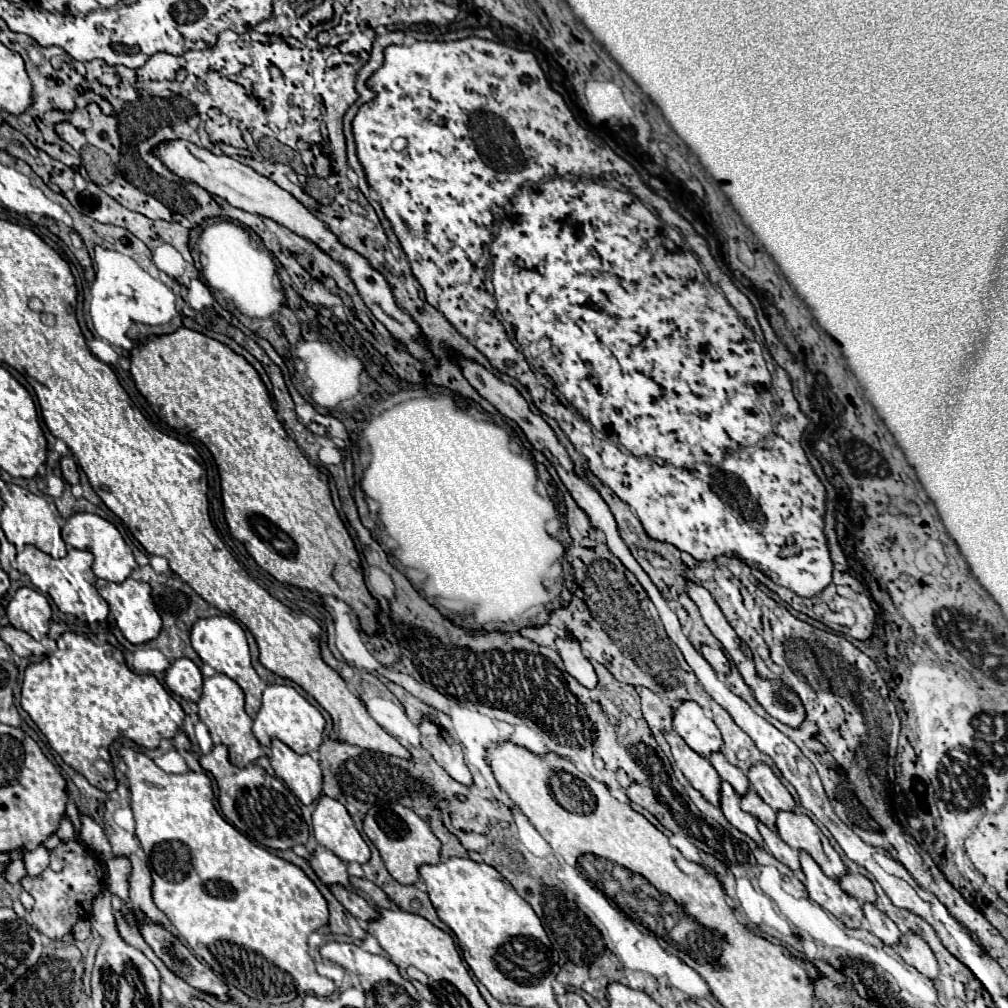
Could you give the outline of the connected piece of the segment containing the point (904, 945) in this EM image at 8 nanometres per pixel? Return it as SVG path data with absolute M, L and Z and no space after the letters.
M904 931L902 933L902 943L898 943L898 955L910 963L912 967L916 967L920 973L924 973L930 979L936 979L938 973L938 963L934 953L930 951L928 943L922 939L922 935L914 933L914 931Z

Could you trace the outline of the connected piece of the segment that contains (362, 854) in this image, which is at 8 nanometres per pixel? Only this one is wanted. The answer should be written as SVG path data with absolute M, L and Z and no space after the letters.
M322 795L316 811L312 813L312 825L316 841L338 855L342 861L366 863L370 859L370 849L358 829L354 827L352 817L346 807L332 797Z

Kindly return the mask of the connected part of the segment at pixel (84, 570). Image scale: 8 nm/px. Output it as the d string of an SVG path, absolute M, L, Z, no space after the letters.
M26 545L16 555L14 567L20 573L26 573L36 589L40 589L42 593L48 593L60 611L92 623L92 621L104 621L108 615L108 603L98 595L94 587L96 577L92 573L92 563L94 563L94 555L90 551L70 549L64 559L52 559L50 555L38 551L36 547Z

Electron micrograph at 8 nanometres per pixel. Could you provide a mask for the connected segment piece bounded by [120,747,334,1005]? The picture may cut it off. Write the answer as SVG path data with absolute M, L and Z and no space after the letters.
M122 747L120 749L122 753L122 759L126 763L126 777L130 781L130 793L132 793L132 811L134 811L134 819L136 819L136 837L150 861L150 867L156 871L156 875L160 877L152 877L154 883L152 883L152 897L154 897L154 903L170 917L170 921L174 923L174 927L184 935L184 939L190 943L190 947L194 949L196 955L200 955L216 973L224 975L226 983L230 983L232 987L244 991L246 995L254 997L254 999L260 999L264 1003L286 1003L286 1001L292 1001L296 999L298 995L304 995L304 993L314 993L318 997L328 997L332 995L334 991L334 983L322 975L316 973L314 969L314 961L312 957L308 955L308 945L306 945L306 939L312 931L324 927L328 923L328 905L322 897L322 893L318 891L318 887L308 879L308 875L296 867L294 863L288 863L276 855L272 855L270 851L262 849L260 845L252 843L248 837L244 837L242 833L238 833L214 807L214 791L212 791L212 781L206 773L194 773L194 771L188 771L184 775L172 775L172 773L166 773L162 771L150 757L146 757L144 753L140 751L134 751L130 747Z

